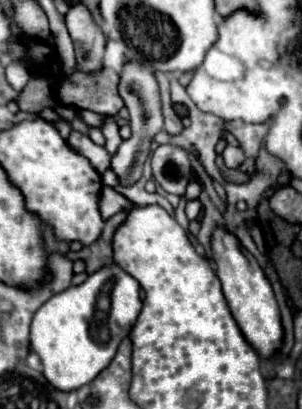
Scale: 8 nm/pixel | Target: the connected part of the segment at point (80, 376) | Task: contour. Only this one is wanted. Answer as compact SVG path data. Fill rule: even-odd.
M116 264L90 274L80 286L52 296L32 320L32 350L42 360L46 380L62 390L72 392L90 384L114 358L118 344L130 334L140 314L140 284Z

